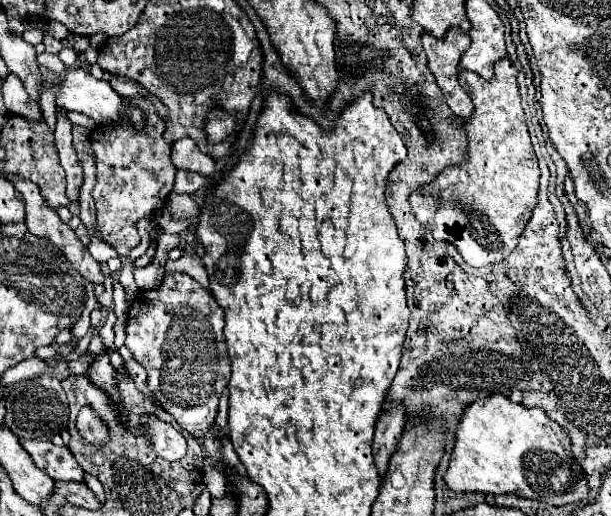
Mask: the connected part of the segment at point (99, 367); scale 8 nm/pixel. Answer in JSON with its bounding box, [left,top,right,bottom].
[87,355,117,399]

